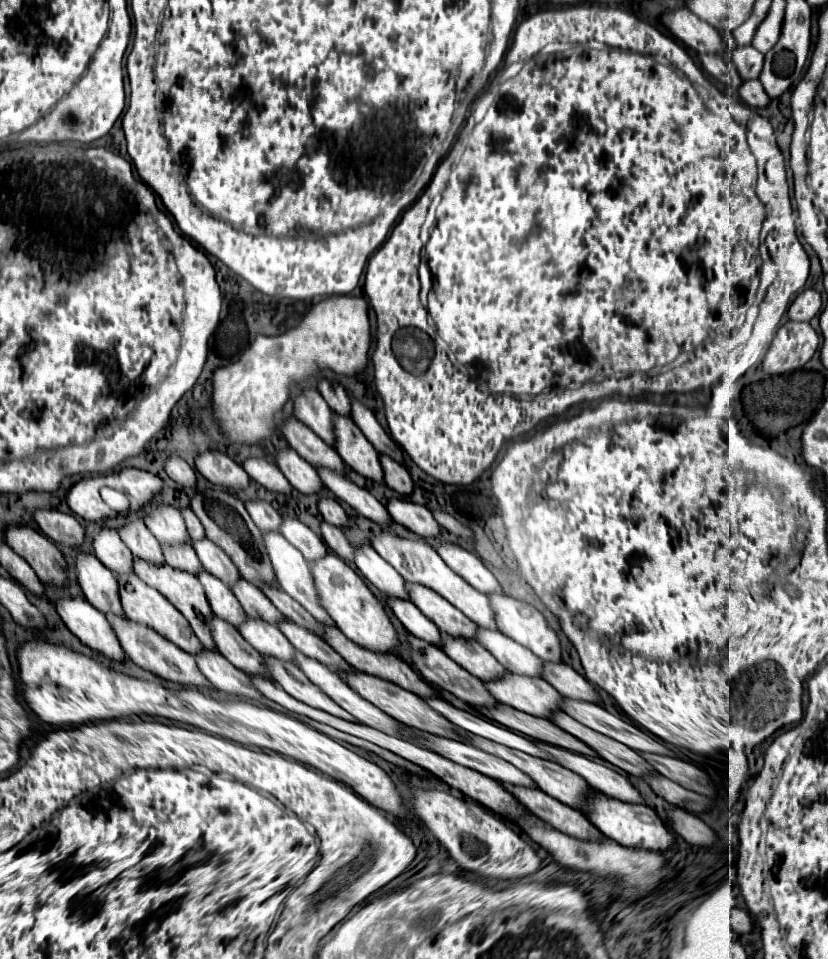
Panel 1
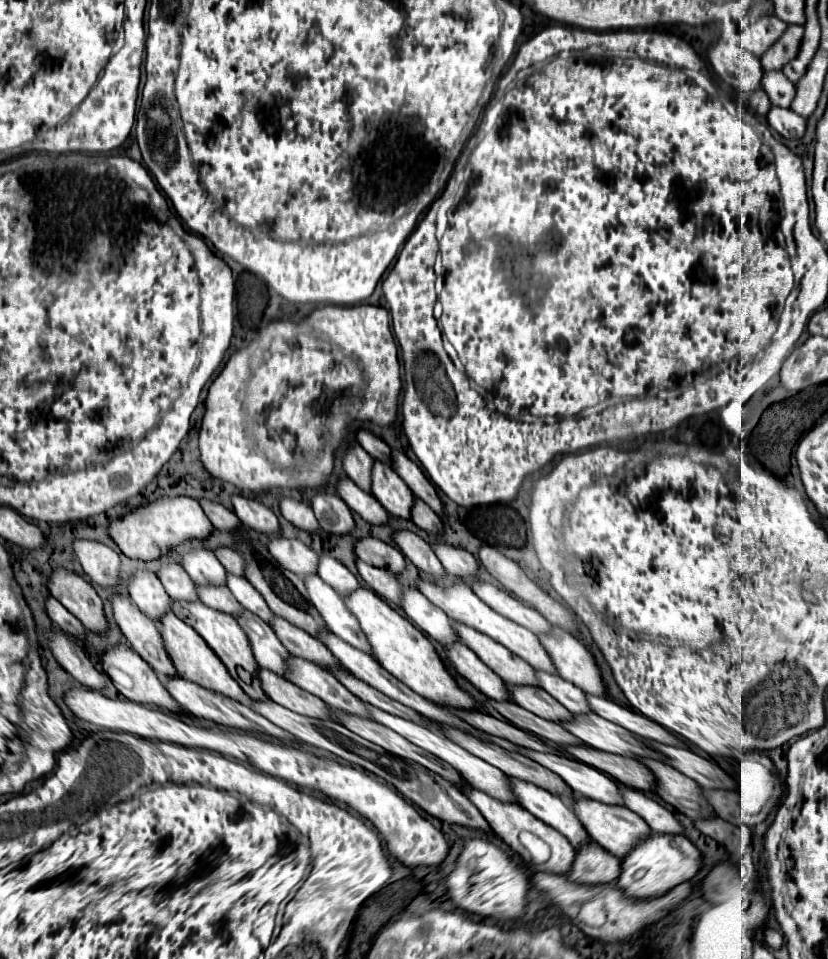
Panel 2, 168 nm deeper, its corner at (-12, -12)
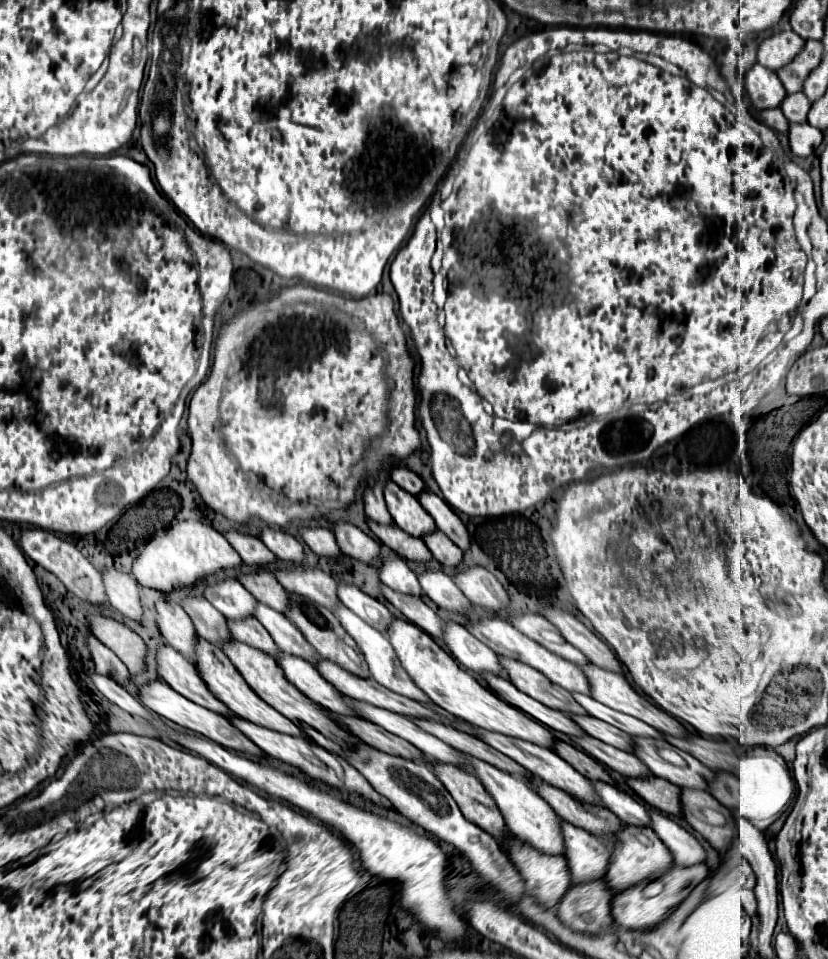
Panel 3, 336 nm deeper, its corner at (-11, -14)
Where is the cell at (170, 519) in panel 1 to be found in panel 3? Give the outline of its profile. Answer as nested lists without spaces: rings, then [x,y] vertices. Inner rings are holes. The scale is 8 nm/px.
[[[224,580],[210,586],[204,596],[212,606],[216,606],[228,620],[244,620],[256,614],[256,598],[238,582]]]

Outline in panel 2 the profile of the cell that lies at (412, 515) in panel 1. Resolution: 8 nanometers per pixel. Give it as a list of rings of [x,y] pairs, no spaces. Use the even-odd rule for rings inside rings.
[[[435,542],[433,544],[433,552],[437,554],[439,562],[443,564],[445,572],[449,576],[455,576],[455,578],[473,578],[477,574],[477,560],[473,558],[473,554],[469,554],[467,550],[459,548],[459,546],[449,546],[449,544],[443,544],[443,542]]]

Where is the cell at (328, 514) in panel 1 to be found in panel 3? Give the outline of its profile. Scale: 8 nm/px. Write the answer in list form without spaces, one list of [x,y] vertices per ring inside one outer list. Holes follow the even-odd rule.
[[[402,558],[386,560],[380,570],[380,580],[382,580],[382,584],[386,584],[388,588],[392,588],[396,592],[422,596],[422,588],[418,584],[416,574],[408,568],[408,564]]]

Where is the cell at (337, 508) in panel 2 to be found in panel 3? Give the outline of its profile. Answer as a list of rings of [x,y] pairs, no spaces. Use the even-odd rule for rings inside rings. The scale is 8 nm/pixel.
[[[338,522],[334,524],[334,536],[338,540],[340,550],[364,564],[372,564],[380,556],[380,544],[372,540],[368,534],[364,534],[360,528],[348,522]]]

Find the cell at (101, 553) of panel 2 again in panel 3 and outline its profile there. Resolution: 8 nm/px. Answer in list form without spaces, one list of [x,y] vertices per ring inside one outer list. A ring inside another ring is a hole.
[[[106,570],[104,572],[106,592],[110,598],[110,604],[126,618],[142,624],[144,606],[138,596],[138,582],[120,570]]]

